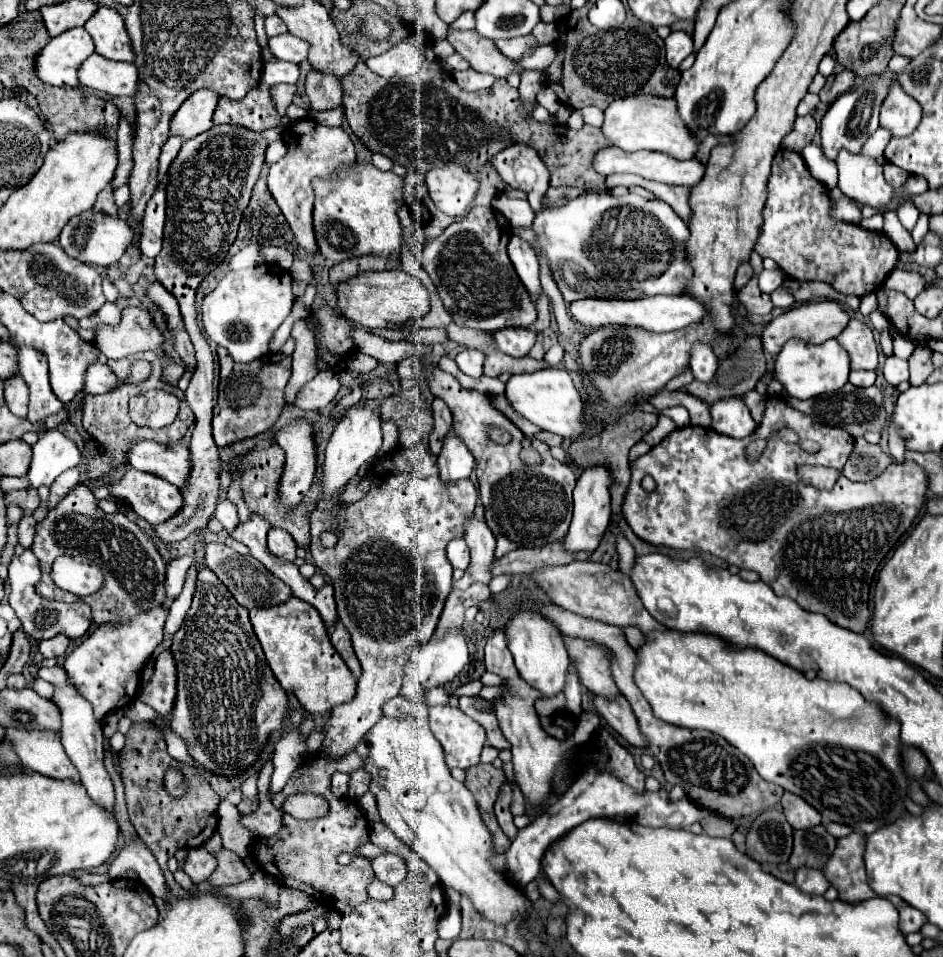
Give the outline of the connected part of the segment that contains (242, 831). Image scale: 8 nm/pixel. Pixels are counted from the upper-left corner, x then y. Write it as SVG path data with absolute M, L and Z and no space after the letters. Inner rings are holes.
M222 800L218 806L218 834L222 836L224 848L236 852L240 858L246 858L250 854L250 846L252 846L252 832L248 828L244 828L240 824L242 814L238 812L236 806L232 806L230 802Z

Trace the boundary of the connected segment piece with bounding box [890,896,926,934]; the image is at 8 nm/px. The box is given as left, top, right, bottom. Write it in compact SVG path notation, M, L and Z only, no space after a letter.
M890 896L890 902L896 906L896 910L900 912L900 920L898 920L898 928L902 934L910 934L910 932L920 932L920 928L926 924L926 916L922 916L920 910L912 908L910 904L902 902L898 896Z

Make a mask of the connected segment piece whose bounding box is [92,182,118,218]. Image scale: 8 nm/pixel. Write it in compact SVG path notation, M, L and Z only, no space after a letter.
M112 182L98 194L98 198L96 198L96 202L94 202L94 206L92 206L94 210L98 210L98 212L104 212L104 214L108 214L108 216L118 216L118 208L116 208L116 204L114 204L114 192L112 192Z

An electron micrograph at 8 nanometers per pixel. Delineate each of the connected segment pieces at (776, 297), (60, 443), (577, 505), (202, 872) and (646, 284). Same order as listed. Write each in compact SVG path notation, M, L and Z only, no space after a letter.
M784 284L780 286L780 288L776 288L772 294L772 304L776 306L776 308L784 308L784 310L788 310L788 308L792 308L794 306L794 296L788 292L788 290L784 290Z
M56 430L42 434L32 446L32 462L26 474L30 488L38 490L40 484L50 486L66 468L80 464L80 460L82 456L72 440L66 440L66 436Z
M602 466L588 468L578 478L578 484L574 488L572 524L570 524L568 534L562 538L562 548L570 556L576 556L578 552L594 552L598 548L598 542L600 542L602 534L606 532L608 520L610 520L610 492L608 492L610 484L612 484L610 472L606 468L602 468Z
M202 846L200 848L192 848L188 852L186 864L184 864L184 872L192 878L194 884L202 884L210 878L210 874L216 870L218 862L212 854L208 854Z
M582 194L566 206L538 210L532 230L568 304L582 298L634 300L638 296L682 294L690 278L690 266L684 262L688 226L662 200L644 200L636 194Z

